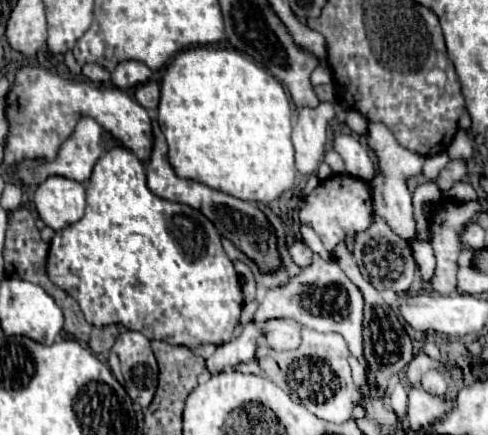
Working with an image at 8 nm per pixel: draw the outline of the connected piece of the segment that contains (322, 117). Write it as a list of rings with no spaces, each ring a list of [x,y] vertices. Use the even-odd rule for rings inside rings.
[[[322,102],[316,108],[302,106],[296,112],[296,122],[292,130],[292,142],[296,150],[296,170],[300,174],[310,174],[318,168],[324,156],[326,126],[334,116],[330,102]]]

